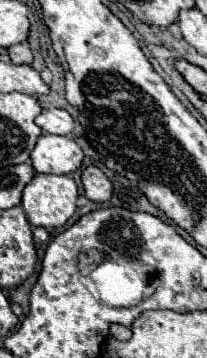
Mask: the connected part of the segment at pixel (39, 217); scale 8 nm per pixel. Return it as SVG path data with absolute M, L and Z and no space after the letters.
M37 173L23 189L23 209L35 227L61 227L65 225L77 205L77 185L69 175L43 175Z

